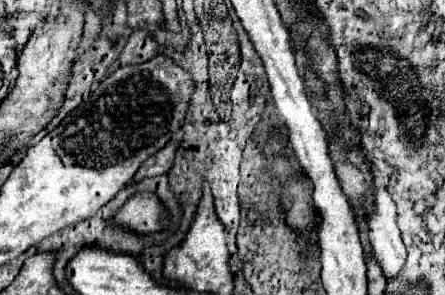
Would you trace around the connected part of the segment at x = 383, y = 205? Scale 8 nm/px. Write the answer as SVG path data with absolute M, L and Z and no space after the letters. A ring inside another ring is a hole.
M362 152L364 164L372 174L372 198L374 208L368 210L370 244L376 260L382 264L384 276L396 276L406 262L406 248L396 226L396 204L390 198L386 186L376 178L370 158Z

